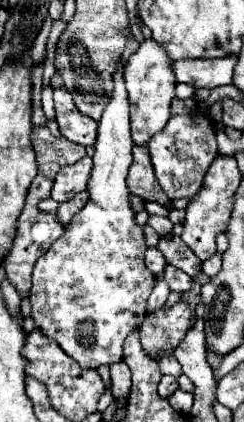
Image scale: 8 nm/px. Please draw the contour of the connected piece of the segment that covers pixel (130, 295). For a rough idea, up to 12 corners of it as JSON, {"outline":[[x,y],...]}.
{"outline":[[124,65],[88,203],[36,261],[32,319],[80,367],[122,361],[156,277],[126,175]]}

